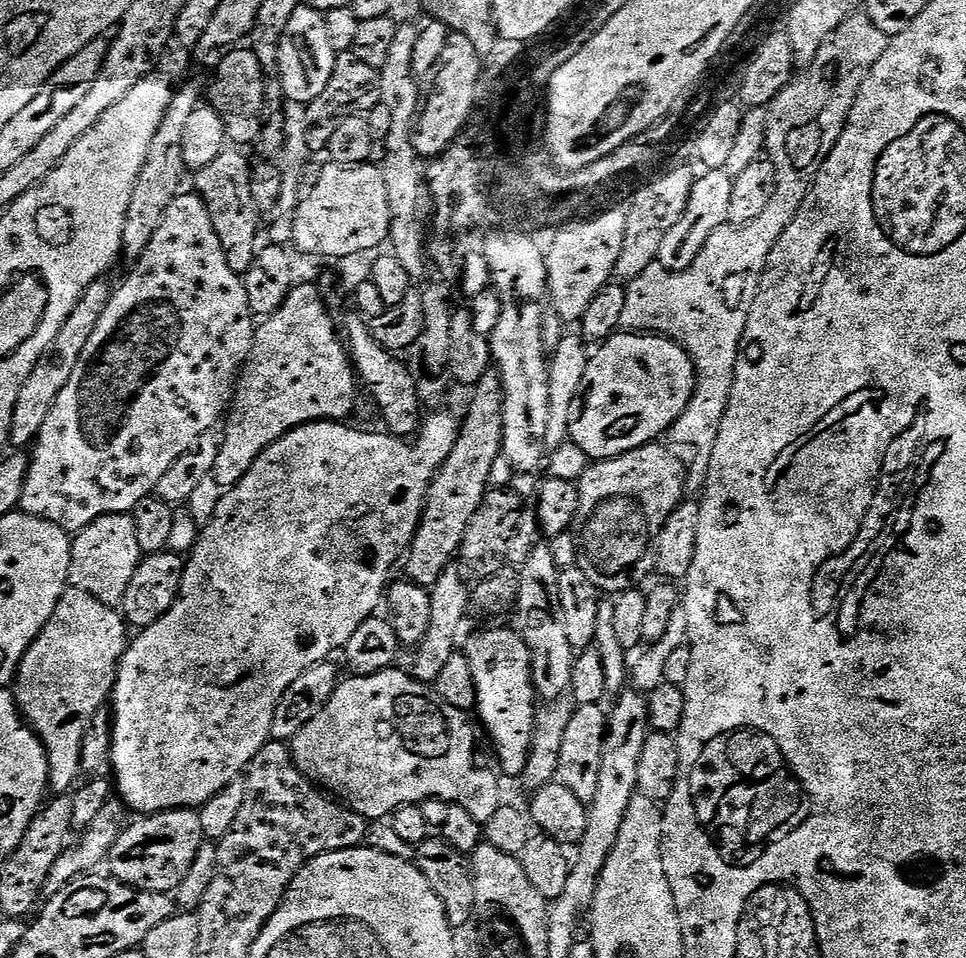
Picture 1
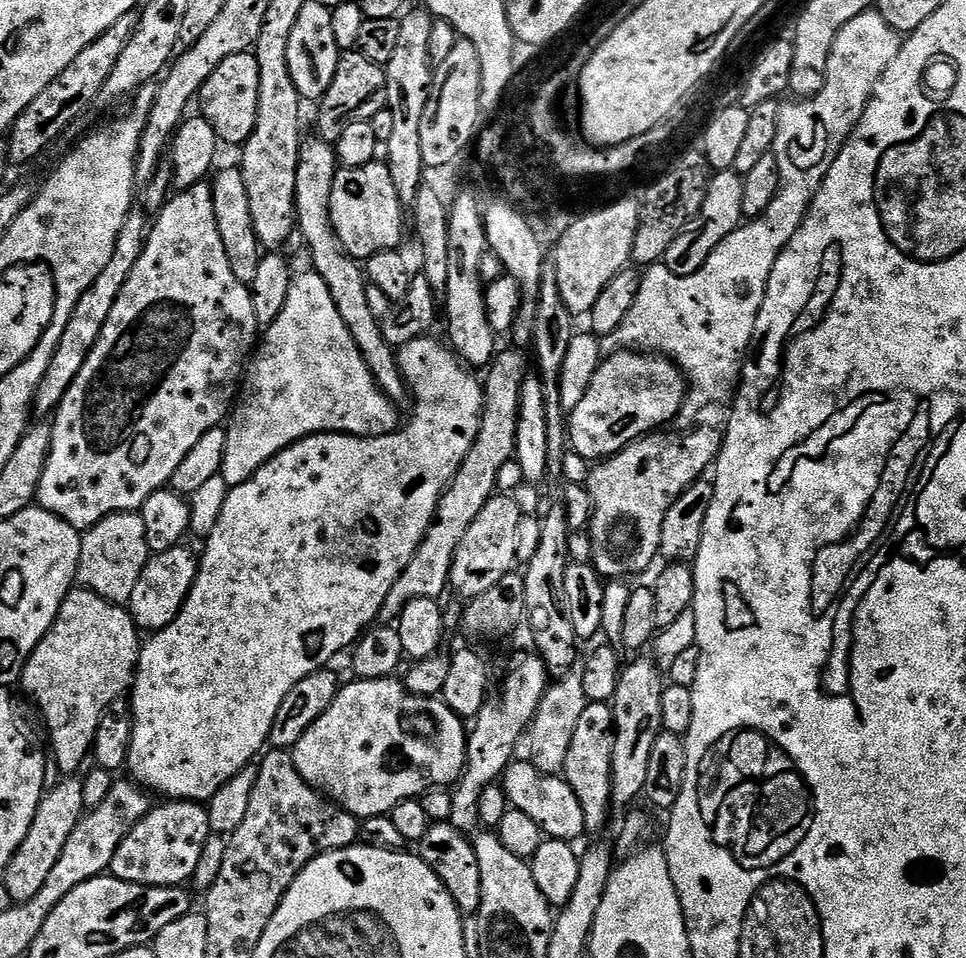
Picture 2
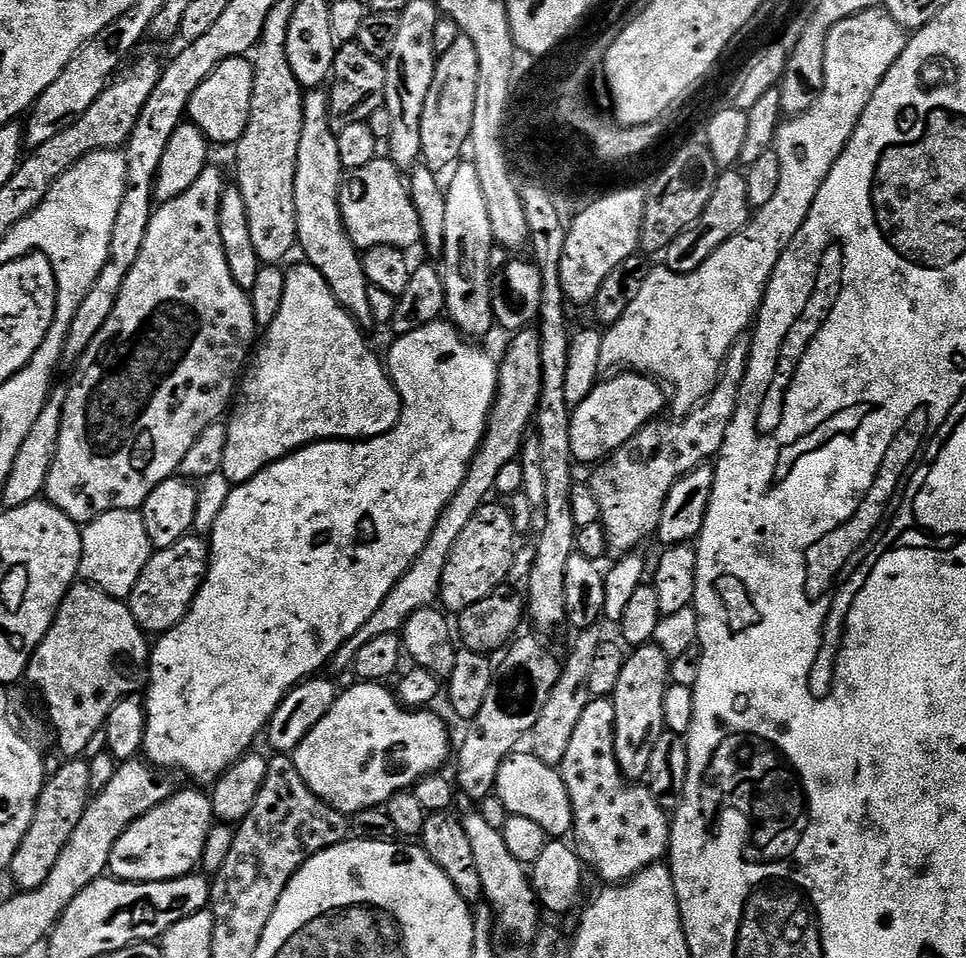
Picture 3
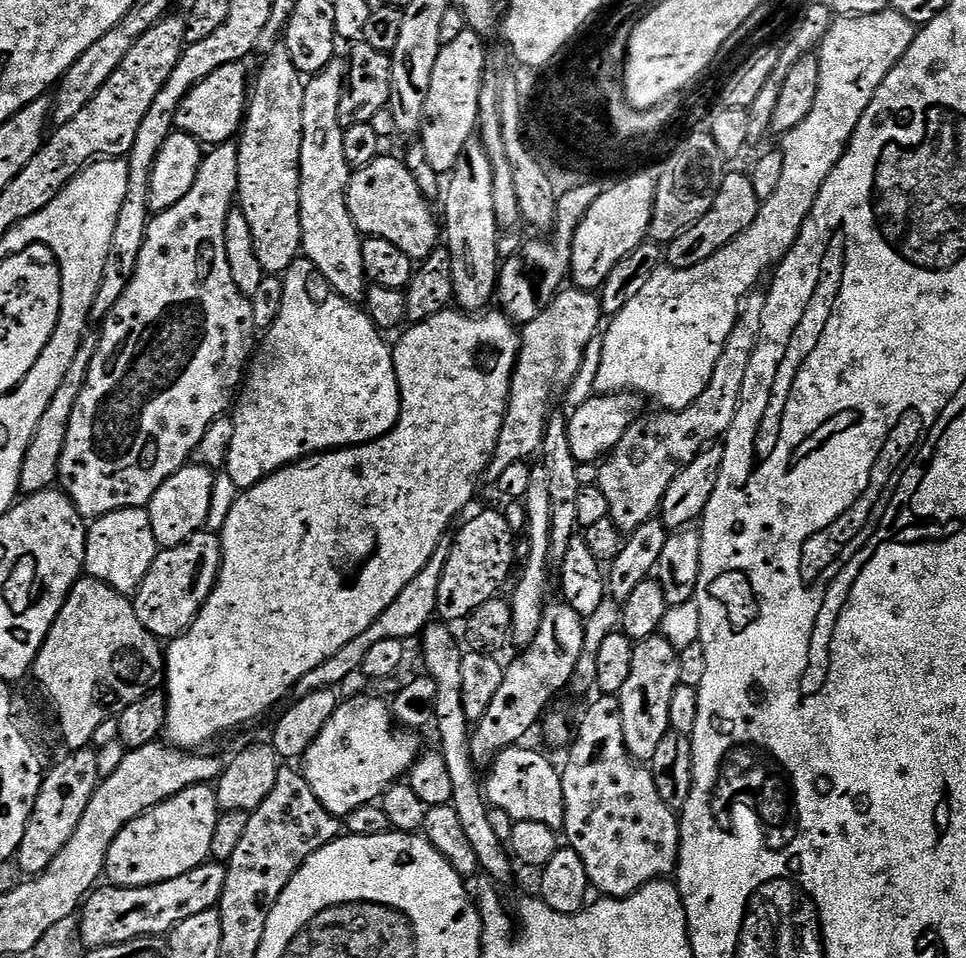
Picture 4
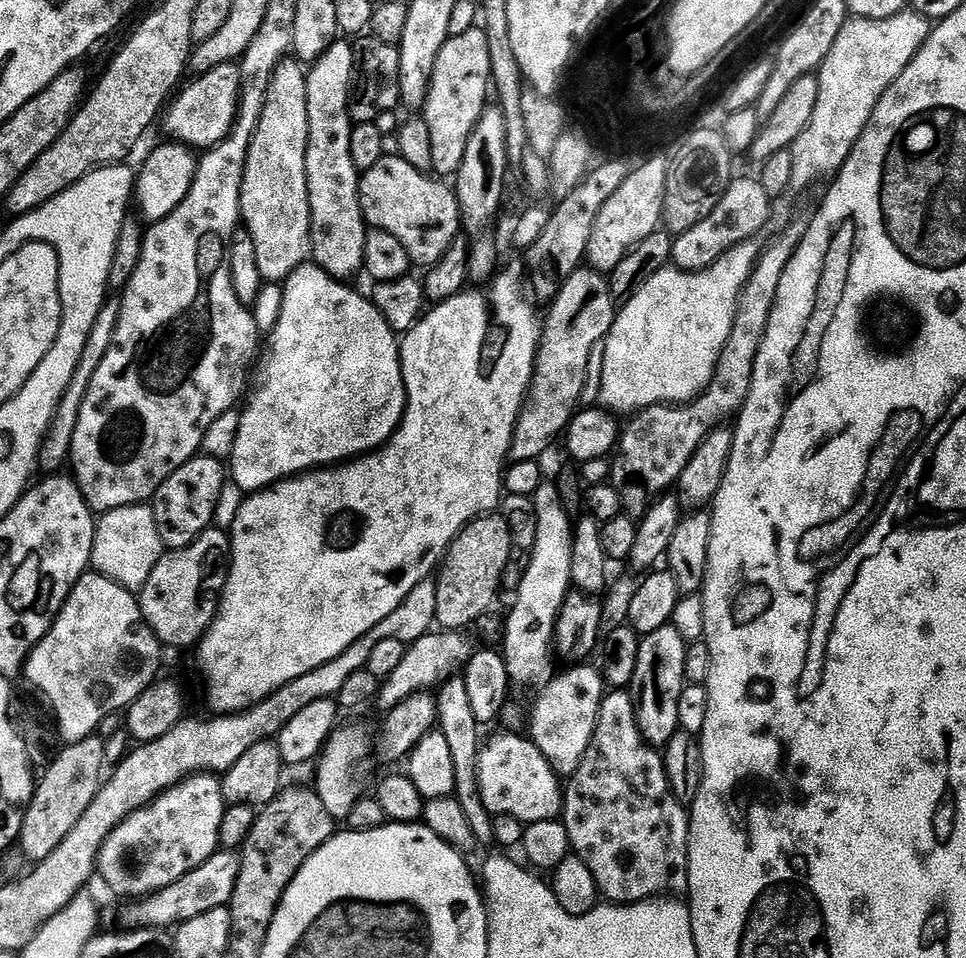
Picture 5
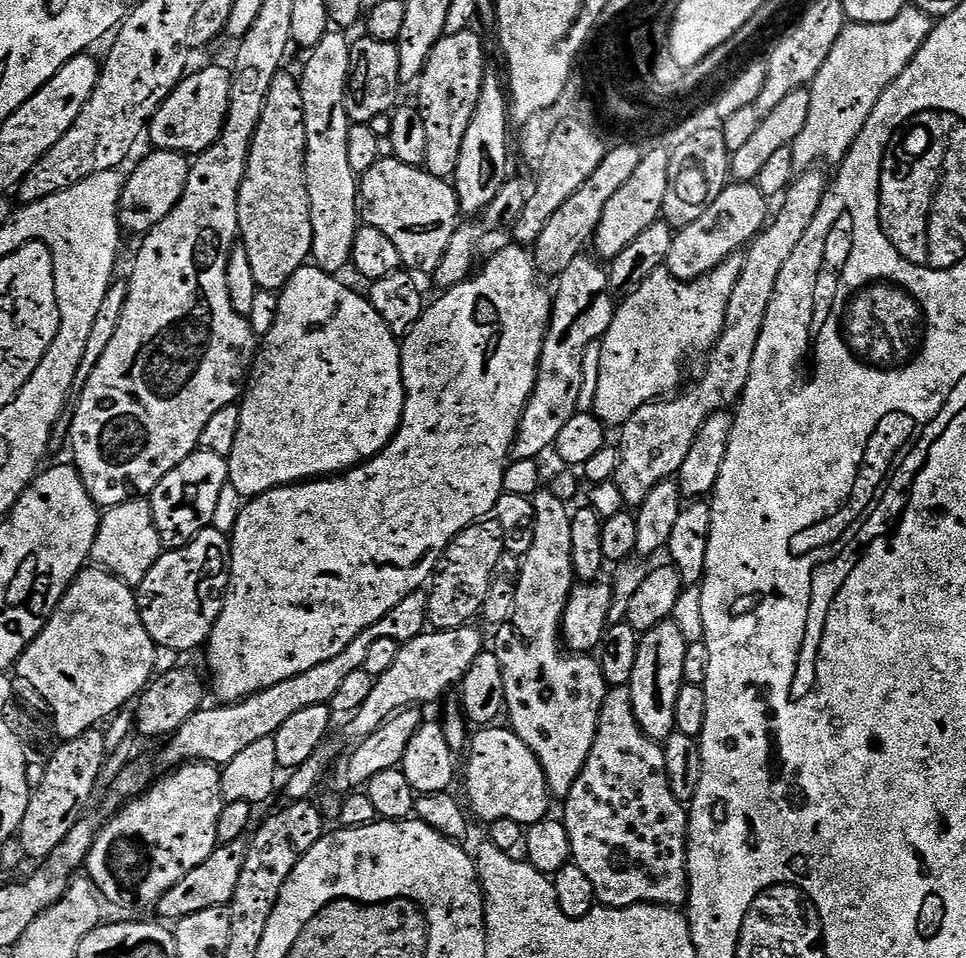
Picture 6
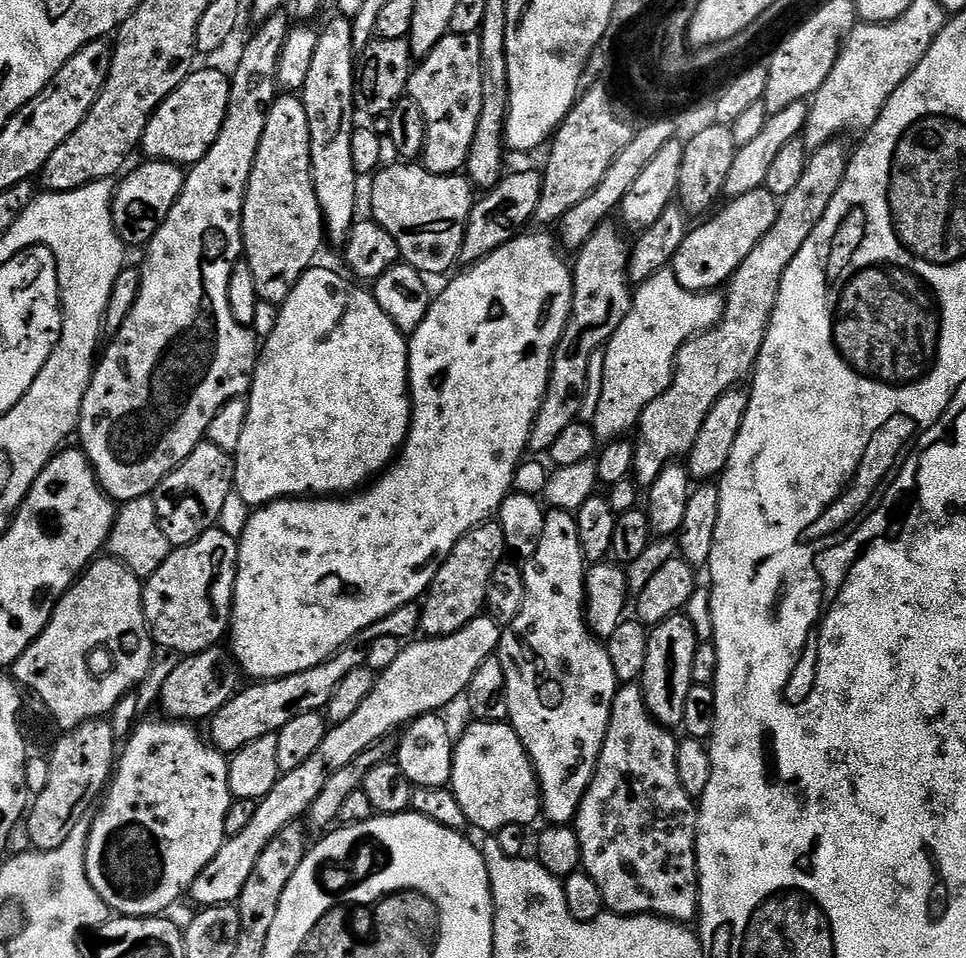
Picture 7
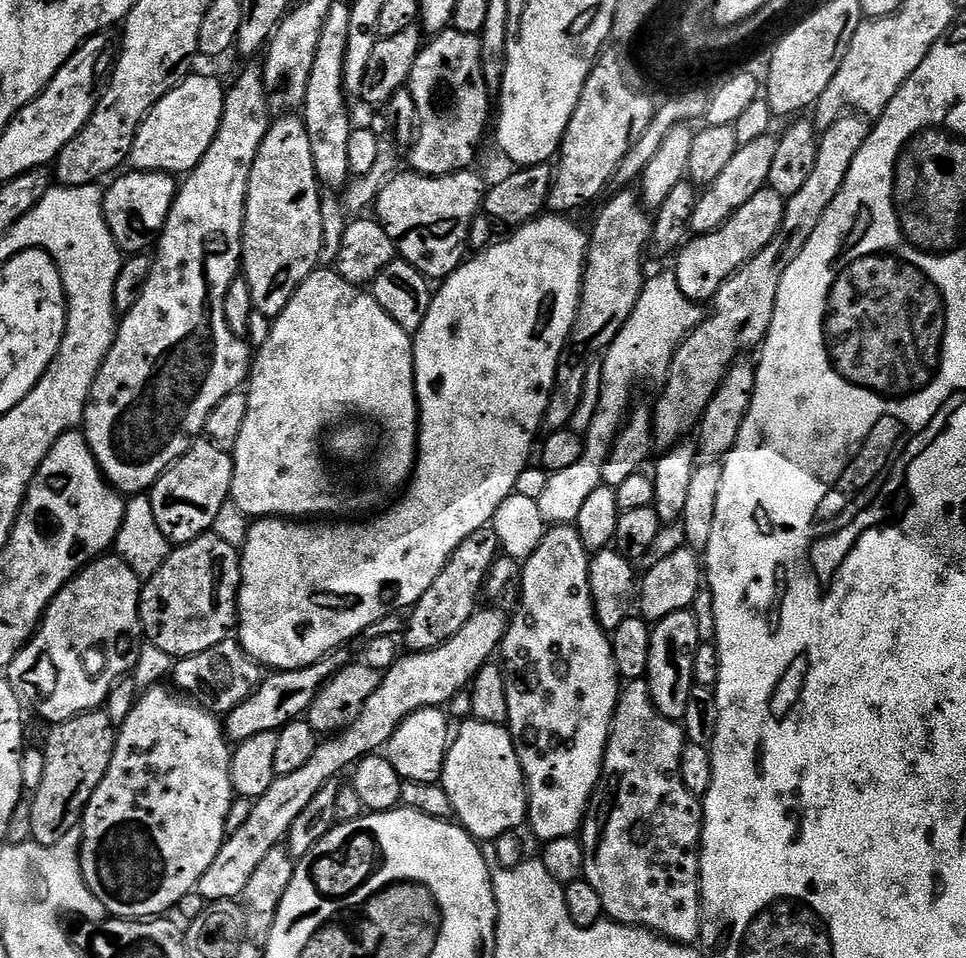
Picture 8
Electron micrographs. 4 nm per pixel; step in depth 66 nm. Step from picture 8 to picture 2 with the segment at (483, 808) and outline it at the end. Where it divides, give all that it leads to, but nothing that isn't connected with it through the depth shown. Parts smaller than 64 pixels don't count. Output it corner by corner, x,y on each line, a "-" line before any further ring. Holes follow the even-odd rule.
527,759
519,760
509,764
502,777
504,792
509,800
507,803
534,818
545,837
576,842
580,835
585,835
582,806
578,806
578,798
574,798
574,790
570,790
567,782
560,776
544,776

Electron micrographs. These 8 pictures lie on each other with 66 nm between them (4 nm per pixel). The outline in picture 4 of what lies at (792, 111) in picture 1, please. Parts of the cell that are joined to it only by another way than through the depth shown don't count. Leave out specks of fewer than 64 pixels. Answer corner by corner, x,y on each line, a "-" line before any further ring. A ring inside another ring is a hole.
891,10
833,19
819,46
818,98
814,98
814,106
810,114
806,114
804,121
794,126
794,130
783,133
781,140
784,141
778,144
778,151
782,154
782,182
778,182
778,190
774,190
770,198
762,201
754,222
746,231
738,234
734,242
722,246
718,254
706,258
706,262
693,268
659,267
646,286
622,307
621,312
607,321
602,332
605,346
594,383
595,395
613,396
616,392
633,391
641,397
649,396
650,399
657,400
661,409
681,412
704,393
706,386
712,381
718,358
722,358
722,350
740,318
744,301
757,291
759,284
756,283
775,269
800,237
802,226
812,213
812,207
826,178
844,157
844,151
852,141
862,114
870,106
886,74
890,74
890,70
900,62
906,50
910,50
917,31
917,25

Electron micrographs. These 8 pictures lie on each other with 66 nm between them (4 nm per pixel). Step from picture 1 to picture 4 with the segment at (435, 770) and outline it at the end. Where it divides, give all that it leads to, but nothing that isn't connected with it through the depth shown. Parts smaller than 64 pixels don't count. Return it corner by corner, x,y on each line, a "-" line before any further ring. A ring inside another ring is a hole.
363,694
343,699
337,705
334,715
323,727
321,734
311,743
302,757
304,763
302,771
307,778
307,784
314,790
315,797
322,802
326,810
341,818
346,818
346,815
375,799
376,801
381,799
390,785
397,783
403,777
402,774
407,775
411,771
422,752
417,737
419,735
408,730
399,733
394,727
389,705
371,696

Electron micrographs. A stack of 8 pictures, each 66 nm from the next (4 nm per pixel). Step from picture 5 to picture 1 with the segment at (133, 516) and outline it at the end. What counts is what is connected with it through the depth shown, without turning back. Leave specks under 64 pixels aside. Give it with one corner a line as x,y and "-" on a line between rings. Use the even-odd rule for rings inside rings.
127,513
100,516
73,537
68,585
85,590
104,605
119,607
126,587
140,564
142,553
136,537
134,519

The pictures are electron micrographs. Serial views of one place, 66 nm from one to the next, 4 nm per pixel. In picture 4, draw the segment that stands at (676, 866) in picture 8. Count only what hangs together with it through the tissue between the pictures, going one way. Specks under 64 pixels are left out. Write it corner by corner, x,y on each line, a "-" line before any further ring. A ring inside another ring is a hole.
604,694
599,697
601,700
596,700
592,705
588,708
588,713
585,714
584,717
581,718
580,724
578,720
578,727
574,732
574,739
567,749
568,752
568,761
565,762
564,768
562,764
562,771
560,772
560,781
562,782
562,794
564,795
564,826
562,829
563,839
566,841
567,847
572,848
578,854
578,858
582,858
582,866
586,866
586,874
588,875
588,883
591,885
593,889
596,888
600,891
599,895
604,898
619,898
622,896
629,896
630,894
634,894
637,892
642,886
646,886
651,882
651,880
662,880
668,877
671,877
673,873
676,871
676,865
680,863
680,821
678,819
677,813
670,807
666,806
666,802
662,802
662,794
658,794
658,786
654,782
654,778
652,777
651,767
645,766
643,763
637,762
634,757
628,753
626,748
626,738
622,734
622,706
620,705
620,697
616,694

